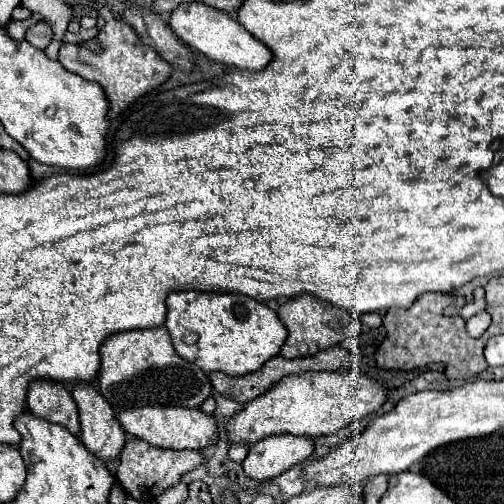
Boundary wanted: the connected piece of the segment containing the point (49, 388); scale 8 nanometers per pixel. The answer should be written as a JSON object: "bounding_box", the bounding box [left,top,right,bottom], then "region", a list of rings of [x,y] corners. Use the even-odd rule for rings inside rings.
{"bounding_box":[27,379,79,433],"region":[[[35,379],[27,389],[27,407],[33,415],[51,423],[67,427],[71,433],[79,433],[77,405],[63,383],[51,383],[49,379]]]}

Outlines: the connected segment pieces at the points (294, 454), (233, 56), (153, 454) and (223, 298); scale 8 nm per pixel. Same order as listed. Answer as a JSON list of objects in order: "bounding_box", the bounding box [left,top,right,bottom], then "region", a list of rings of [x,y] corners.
[{"bounding_box":[243,435,313,481],"region":[[[269,435],[249,447],[243,469],[245,475],[255,481],[273,479],[293,465],[309,459],[313,449],[313,439],[307,435]]]},{"bounding_box":[169,3,273,71],"region":[[[183,3],[179,9],[171,13],[169,25],[177,33],[177,37],[183,43],[187,43],[191,49],[207,55],[213,61],[225,63],[229,67],[259,71],[267,67],[269,61],[273,59],[271,49],[259,39],[255,39],[241,23],[237,23],[237,19],[231,19],[227,13],[201,3]]]},{"bounding_box":[117,441,205,501],"region":[[[129,441],[121,451],[121,463],[117,467],[117,481],[125,489],[127,495],[139,501],[153,501],[163,493],[167,487],[179,483],[181,475],[193,471],[195,467],[203,465],[205,457],[199,451],[175,451],[175,449],[159,449],[147,441]]]},{"bounding_box":[165,291,287,377],"region":[[[171,291],[167,297],[165,327],[173,337],[175,351],[185,361],[197,363],[205,373],[221,371],[231,377],[247,375],[281,351],[287,339],[287,327],[277,313],[241,293],[203,293]]]}]

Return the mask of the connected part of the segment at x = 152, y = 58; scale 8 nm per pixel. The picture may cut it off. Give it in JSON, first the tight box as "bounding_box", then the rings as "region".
{"bounding_box":[58,7,173,119],"region":[[[107,7],[99,8],[98,12],[105,20],[105,25],[101,27],[99,37],[97,37],[99,43],[103,45],[103,49],[95,53],[95,51],[87,51],[85,47],[81,47],[77,43],[63,43],[59,49],[58,61],[65,69],[81,75],[87,81],[95,81],[105,89],[107,99],[111,103],[109,117],[115,119],[135,99],[139,99],[145,93],[163,85],[171,77],[173,67],[167,61],[159,59],[159,55],[149,45],[141,43],[137,33],[125,21],[117,21]]]}

